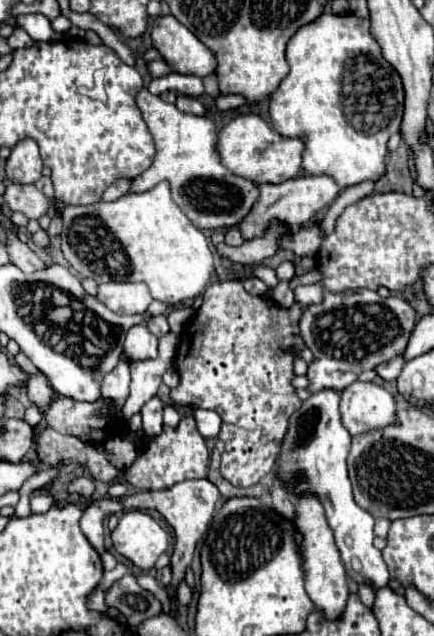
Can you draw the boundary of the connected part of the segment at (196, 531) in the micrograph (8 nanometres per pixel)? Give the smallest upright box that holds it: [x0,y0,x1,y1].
[120,478,220,590]

